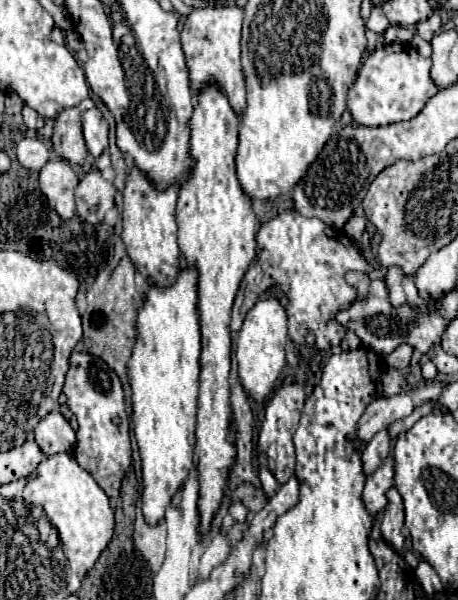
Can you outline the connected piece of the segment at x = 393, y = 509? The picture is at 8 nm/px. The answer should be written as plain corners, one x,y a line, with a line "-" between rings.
395,488
389,490
387,494
389,502
385,508
385,516
381,522
381,532
387,544
391,544
395,548
395,552
399,552
401,556
405,554
405,538
401,536
401,528
403,528
403,500
399,496
399,492

